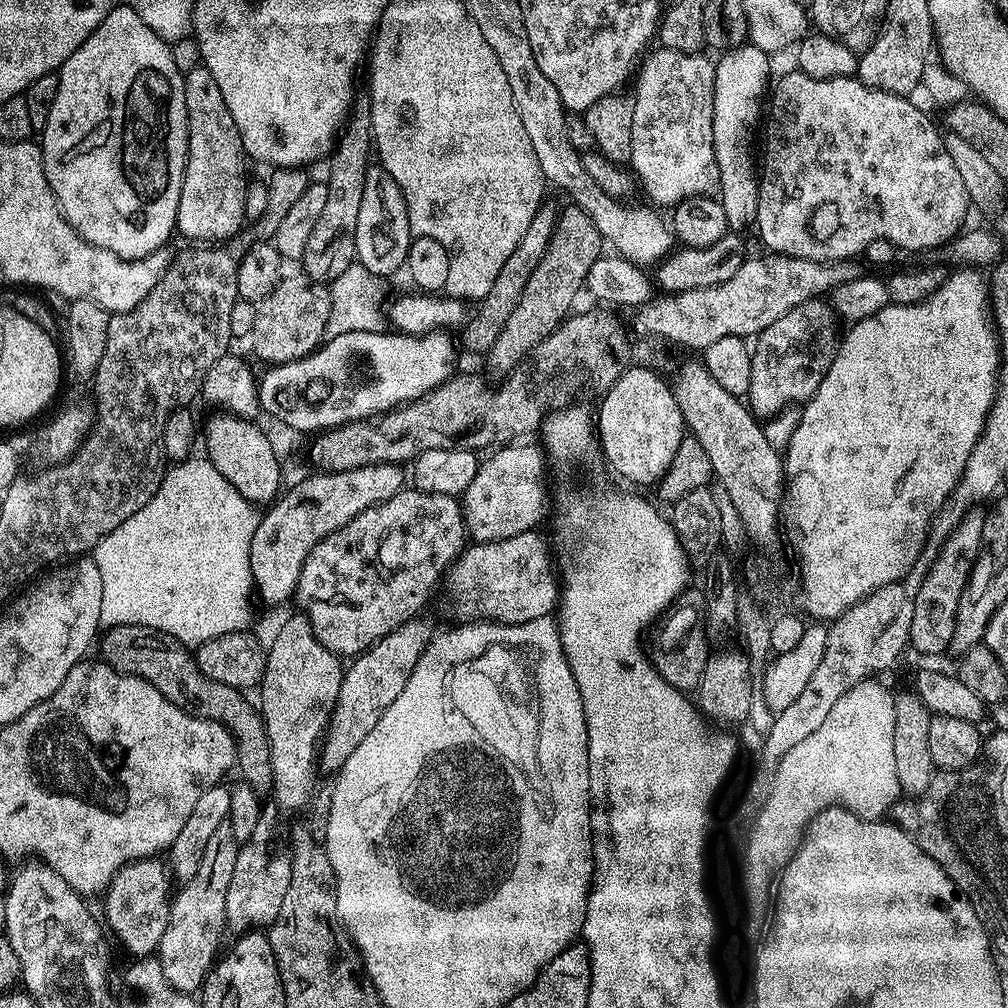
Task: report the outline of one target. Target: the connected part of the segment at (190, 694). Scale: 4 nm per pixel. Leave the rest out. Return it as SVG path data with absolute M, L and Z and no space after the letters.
M111 625L99 637L99 648L99 659L109 664L114 670L123 672L126 676L137 676L150 682L150 686L154 686L158 694L162 694L167 700L174 702L174 706L189 712L191 716L217 720L225 725L236 739L238 772L248 779L247 787L271 789L272 763L264 719L260 716L257 705L253 701L251 704L244 697L247 695L241 689L231 688L222 682L214 682L206 678L198 670L195 655L189 649L179 644L174 637L167 636L164 632L156 632L146 626Z

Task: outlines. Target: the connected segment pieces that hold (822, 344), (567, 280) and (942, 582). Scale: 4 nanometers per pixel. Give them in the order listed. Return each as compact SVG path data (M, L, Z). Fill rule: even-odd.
M813 298L802 306L790 310L782 318L778 318L778 322L766 326L766 330L755 337L750 386L746 400L757 417L771 418L783 408L803 405L815 394L826 370L830 370L836 357L838 347L836 324L838 325L838 317L831 307L823 299Z
M577 208L561 211L547 252L528 279L504 330L486 355L486 361L494 369L500 371L500 374L512 371L538 342L544 341L567 319L576 296L585 287L590 268L603 253L602 247L604 241L584 211Z
M967 511L960 520L960 525L948 536L948 541L940 548L932 569L923 573L920 589L914 598L914 618L910 618L908 642L911 651L921 652L924 656L936 656L939 652L948 652L954 638L954 622L958 614L958 602L962 590L966 590L972 567L980 553L984 512Z

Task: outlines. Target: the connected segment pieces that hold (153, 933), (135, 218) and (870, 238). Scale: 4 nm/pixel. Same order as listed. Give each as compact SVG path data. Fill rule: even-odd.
M160 858L136 860L127 864L116 873L102 896L104 912L108 915L108 924L112 927L113 934L136 958L151 957L159 949L162 934L166 934L166 926L172 913L174 887L172 888L173 877L170 875L169 865L165 861L164 864Z
M126 2L117 3L114 10L110 10L110 14L106 14L106 18L102 18L102 22L97 28L93 28L90 38L86 38L86 42L82 42L82 46L78 50L74 50L74 54L70 54L70 58L66 58L66 62L58 70L60 81L58 82L58 94L54 94L54 106L50 106L50 118L46 118L46 126L42 133L42 151L44 153L44 169L46 170L46 182L50 182L50 190L54 194L54 198L60 207L60 213L66 218L66 222L70 222L70 226L76 233L86 242L90 242L99 248L110 250L114 254L118 254L123 260L141 260L144 256L149 256L151 252L159 252L165 247L171 236L176 232L176 215L178 214L178 198L182 194L182 178L186 170L186 162L188 161L188 119L186 118L186 94L184 93L184 73L178 70L178 66L174 66L174 54L170 47L169 41L163 40L158 34L154 34L154 30L150 30L150 26L146 26L146 22L142 22L142 18L138 18L138 14Z
M791 71L786 73L777 84L775 81L771 85L770 95L766 100L766 115L762 120L764 165L761 163L758 168L760 189L758 190L758 214L754 228L763 247L777 256L789 256L798 260L808 260L814 264L831 266L837 262L848 262L859 257L864 247L875 240L885 240L897 250L904 251L905 248L908 252L928 252L931 248L940 248L944 243L947 245L955 241L958 233L965 227L963 224L968 216L970 201L966 194L966 186L962 186L962 178L950 154L946 154L941 131L936 130L931 118L918 105L911 104L908 96L895 96L893 92L871 88L858 78L847 76L833 80L815 80L802 71Z

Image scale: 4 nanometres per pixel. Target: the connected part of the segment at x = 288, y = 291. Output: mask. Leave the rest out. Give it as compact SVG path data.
M303 274L285 275L278 287L256 305L250 343L257 358L265 360L265 365L271 366L309 356L325 339L330 308L331 291L325 285L314 282Z

